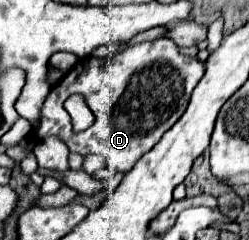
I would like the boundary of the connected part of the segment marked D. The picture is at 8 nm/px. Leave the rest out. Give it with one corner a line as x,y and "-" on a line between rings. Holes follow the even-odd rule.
171,39
135,43
111,59
79,59
45,99
39,127
33,137
35,141
51,135
59,137
71,153
101,155
109,169
127,173
147,151
151,151
151,147
155,147
163,133
179,121
187,109
191,91
203,73
203,63
181,55
-
73,93
81,93
95,113
95,123
81,133
73,131
71,117
63,109
63,101

